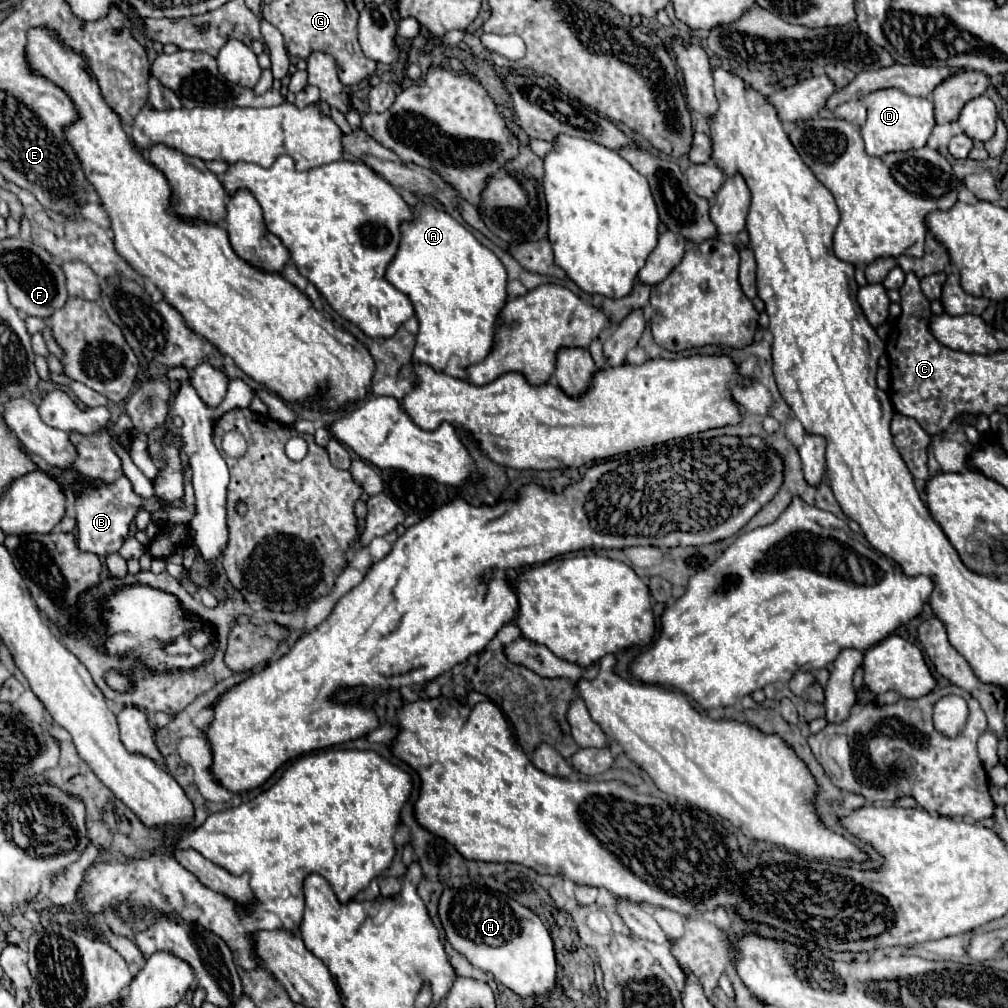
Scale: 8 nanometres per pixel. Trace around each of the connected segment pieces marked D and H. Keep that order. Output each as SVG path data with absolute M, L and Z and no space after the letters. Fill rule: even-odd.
M884 88L878 92L870 92L862 100L868 108L868 120L860 128L862 138L866 142L866 152L870 156L884 156L888 152L922 148L934 128L934 106L926 98L908 96L898 88Z
M472 884L458 890L446 888L440 898L438 912L446 932L446 940L452 944L452 948L462 956L466 956L472 966L494 974L494 980L498 984L504 984L508 990L512 990L522 998L546 998L556 988L558 962L556 962L554 942L550 938L550 932L532 910L528 910L514 898L482 884Z

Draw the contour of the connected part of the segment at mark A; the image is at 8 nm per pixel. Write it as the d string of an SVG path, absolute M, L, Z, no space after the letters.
M426 204L412 206L414 222L402 224L402 240L400 248L386 270L386 280L404 292L414 308L416 318L420 322L420 332L416 336L414 362L422 362L432 366L436 372L444 372L446 362L452 354L460 356L460 366L468 368L470 364L482 362L492 346L498 330L498 314L506 306L506 270L494 252L484 248L462 224L458 224L450 214L430 208Z

